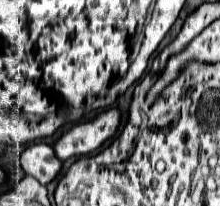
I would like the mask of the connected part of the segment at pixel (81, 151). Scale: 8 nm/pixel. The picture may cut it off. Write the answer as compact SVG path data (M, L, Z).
M112 107L104 113L100 113L96 119L74 125L68 133L64 133L54 143L54 151L62 161L66 161L70 157L90 155L96 149L100 149L110 137L116 135L120 121L122 121L122 111Z

